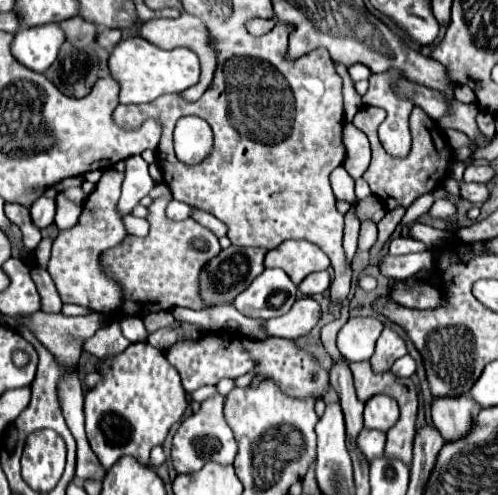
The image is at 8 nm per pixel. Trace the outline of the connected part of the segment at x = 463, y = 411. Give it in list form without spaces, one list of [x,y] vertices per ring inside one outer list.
[[[467,395],[433,397],[431,401],[431,419],[445,441],[463,437],[471,429],[475,413],[477,403]]]

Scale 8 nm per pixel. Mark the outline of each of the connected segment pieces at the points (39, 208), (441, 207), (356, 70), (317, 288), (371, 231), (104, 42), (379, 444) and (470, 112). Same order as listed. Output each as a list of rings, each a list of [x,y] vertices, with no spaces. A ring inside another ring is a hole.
[[[45,195],[39,197],[33,203],[33,207],[31,207],[31,219],[33,219],[33,223],[39,229],[45,229],[47,225],[53,223],[53,217],[55,217],[55,201],[53,199],[47,199]]]
[[[437,199],[429,211],[433,217],[441,217],[441,219],[453,219],[455,215],[455,205],[449,199]]]
[[[355,63],[355,65],[351,65],[347,71],[349,71],[349,77],[351,77],[353,83],[357,83],[357,81],[361,81],[361,79],[369,79],[369,77],[373,75],[373,71],[371,71],[367,65],[363,65],[363,63]]]
[[[317,271],[317,273],[307,275],[307,277],[297,285],[297,289],[299,289],[303,295],[315,295],[315,293],[327,291],[329,285],[331,285],[329,273],[327,273],[327,271]]]
[[[371,221],[361,223],[361,233],[359,233],[359,251],[369,251],[377,241],[377,225]]]
[[[101,29],[97,33],[97,45],[101,45],[107,51],[111,51],[119,41],[121,41],[121,31],[119,29]]]
[[[363,429],[357,437],[357,447],[359,451],[369,459],[377,459],[379,455],[383,455],[383,447],[385,447],[385,433],[379,433],[375,429]]]
[[[455,103],[455,115],[447,115],[447,119],[439,119],[437,123],[443,129],[459,129],[475,139],[475,135],[479,135],[477,127],[475,127],[477,113],[479,113],[479,107],[475,107],[475,105]]]

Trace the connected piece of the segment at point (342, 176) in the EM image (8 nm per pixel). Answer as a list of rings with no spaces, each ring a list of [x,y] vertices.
[[[337,167],[333,173],[331,173],[331,187],[333,187],[333,193],[337,199],[343,199],[347,201],[349,205],[355,205],[357,203],[357,197],[355,197],[355,181],[351,179],[351,175],[345,171],[345,167]]]

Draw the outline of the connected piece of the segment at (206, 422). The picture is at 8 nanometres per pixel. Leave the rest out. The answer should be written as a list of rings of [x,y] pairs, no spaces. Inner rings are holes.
[[[213,395],[201,403],[201,409],[187,417],[179,431],[173,437],[173,447],[171,447],[171,463],[173,469],[183,475],[183,473],[195,473],[199,471],[207,461],[215,461],[219,465],[231,465],[237,455],[237,441],[233,437],[231,427],[225,421],[223,415],[223,405],[225,397],[223,395]]]

